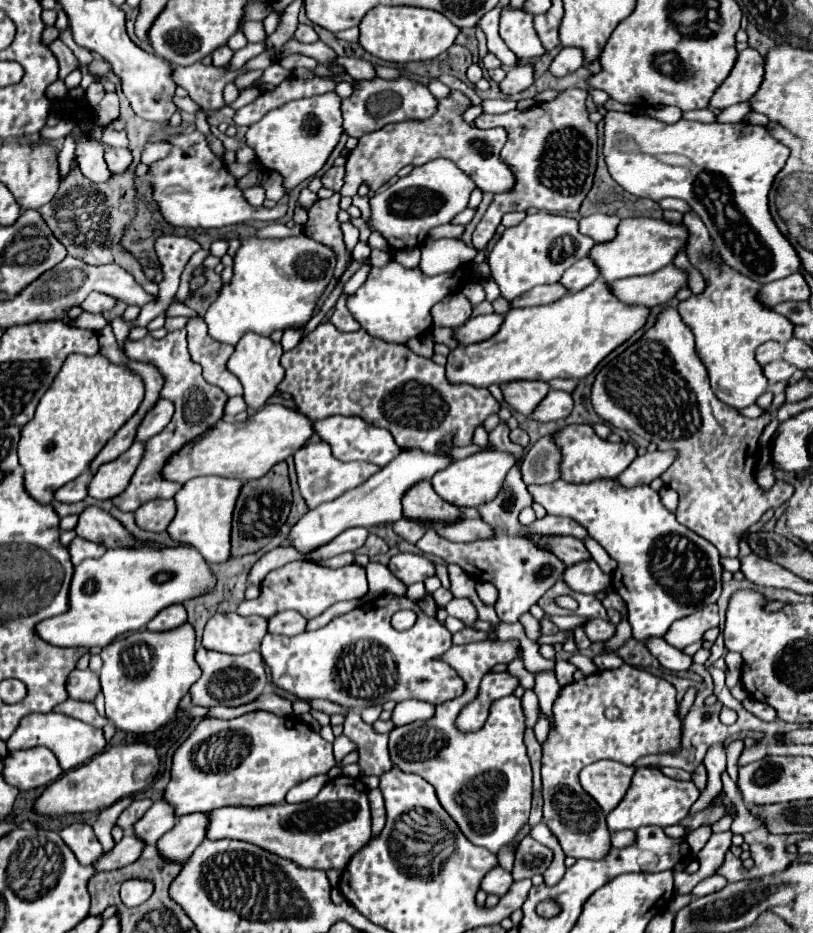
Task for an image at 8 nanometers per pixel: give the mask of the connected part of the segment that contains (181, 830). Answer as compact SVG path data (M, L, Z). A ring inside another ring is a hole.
M196 812L196 814L182 816L176 828L172 828L172 832L166 832L158 840L160 852L164 852L164 856L168 856L170 860L188 858L206 838L208 818L210 818L208 812Z

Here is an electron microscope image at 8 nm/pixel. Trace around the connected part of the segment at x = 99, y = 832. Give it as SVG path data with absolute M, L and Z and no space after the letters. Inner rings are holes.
M122 798L122 800L118 800L116 804L112 804L112 806L108 806L106 810L102 810L100 816L98 816L98 820L94 822L92 828L94 828L100 844L104 846L104 852L110 852L112 846L114 846L114 840L110 838L110 828L114 826L116 818L120 816L120 812L122 812L124 808L128 808L130 804L132 804L132 798Z

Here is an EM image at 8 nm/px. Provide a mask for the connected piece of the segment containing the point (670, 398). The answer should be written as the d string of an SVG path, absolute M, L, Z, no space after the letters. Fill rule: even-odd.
M666 308L654 328L600 368L592 386L592 406L604 422L636 432L660 450L680 448L676 464L660 478L680 496L678 522L714 544L720 556L738 558L740 536L766 510L776 510L794 494L794 486L784 480L776 480L770 490L758 486L754 478L758 438L772 416L766 412L756 420L744 418L716 398L706 366L696 354L694 334L674 308Z

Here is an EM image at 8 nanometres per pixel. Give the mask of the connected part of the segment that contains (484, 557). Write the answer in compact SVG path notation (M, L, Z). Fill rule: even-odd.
M500 420L500 424L490 432L490 442L494 444L496 450L506 450L506 452L516 452L516 468L512 468L512 472L508 472L508 480L504 482L504 488L500 492L500 496L496 496L496 500L482 504L478 510L482 514L482 520L488 522L492 528L496 528L496 540L480 540L480 542L470 542L470 544L456 544L450 542L442 536L438 536L434 530L426 530L426 534L416 542L416 546L426 552L426 554L434 554L444 558L448 564L458 564L472 580L478 582L490 582L498 588L498 600L494 604L494 610L498 614L498 618L502 622L518 622L520 614L528 612L532 604L538 602L540 598L540 590L548 590L564 572L564 562L560 562L556 556L552 556L550 552L544 552L540 548L536 548L530 540L522 538L522 534L526 532L544 532L544 534L572 534L576 538L584 538L588 532L582 524L578 524L572 518L556 518L556 516L546 516L542 520L536 520L530 526L522 526L518 522L520 512L531 507L533 498L527 490L527 485L522 482L520 476L520 460L522 460L522 446L512 444L510 438L510 428L504 420Z

